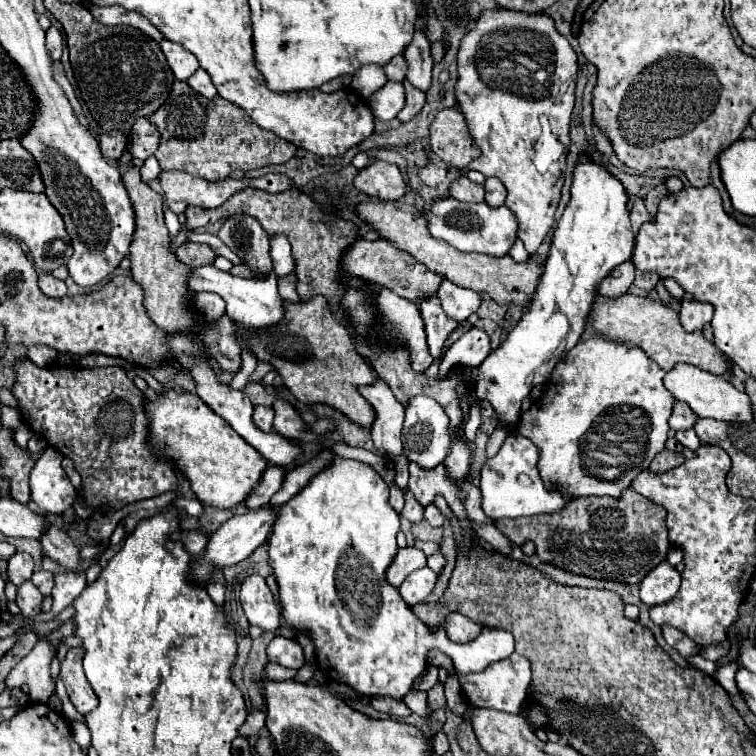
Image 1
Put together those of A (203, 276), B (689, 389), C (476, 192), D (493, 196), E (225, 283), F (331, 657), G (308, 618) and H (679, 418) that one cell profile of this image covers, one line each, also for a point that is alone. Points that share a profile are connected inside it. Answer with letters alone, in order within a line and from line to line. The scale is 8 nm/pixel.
A E
B
C
D
F G
H

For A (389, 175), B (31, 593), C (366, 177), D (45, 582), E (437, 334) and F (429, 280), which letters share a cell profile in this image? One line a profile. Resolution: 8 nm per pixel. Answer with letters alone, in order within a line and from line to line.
A C
B
D
E
F

